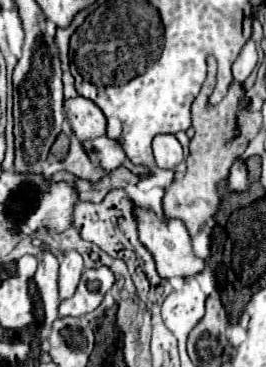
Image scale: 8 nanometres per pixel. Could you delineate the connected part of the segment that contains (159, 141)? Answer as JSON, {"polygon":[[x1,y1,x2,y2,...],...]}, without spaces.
{"polygon":[[157,135,153,139,153,157,161,169,175,169,185,159,181,143,173,135]]}

